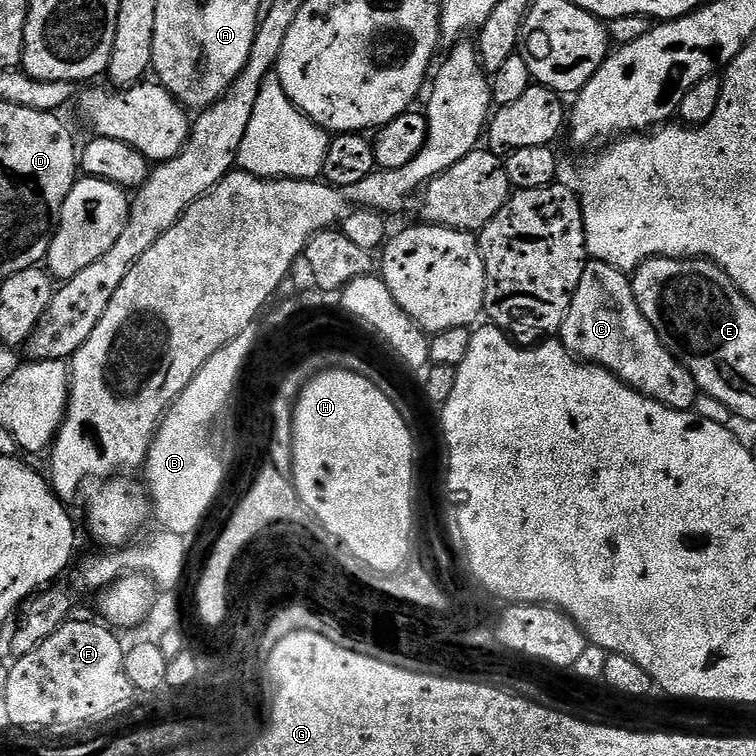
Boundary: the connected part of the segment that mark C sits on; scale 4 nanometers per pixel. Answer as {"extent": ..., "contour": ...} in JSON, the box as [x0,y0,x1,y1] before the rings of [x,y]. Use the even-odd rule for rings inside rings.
{"extent":[558,259,698,412],"contour":[[[589,259],[582,270],[582,282],[578,282],[578,290],[574,290],[574,298],[570,302],[570,310],[564,315],[558,340],[573,356],[614,373],[622,383],[629,384],[633,390],[643,396],[649,396],[659,404],[665,404],[666,407],[679,412],[687,412],[696,407],[698,389],[695,378],[682,361],[677,360],[674,354],[670,354],[662,338],[658,338],[654,326],[646,322],[646,314],[642,314],[634,298],[631,279],[606,262]]]}

